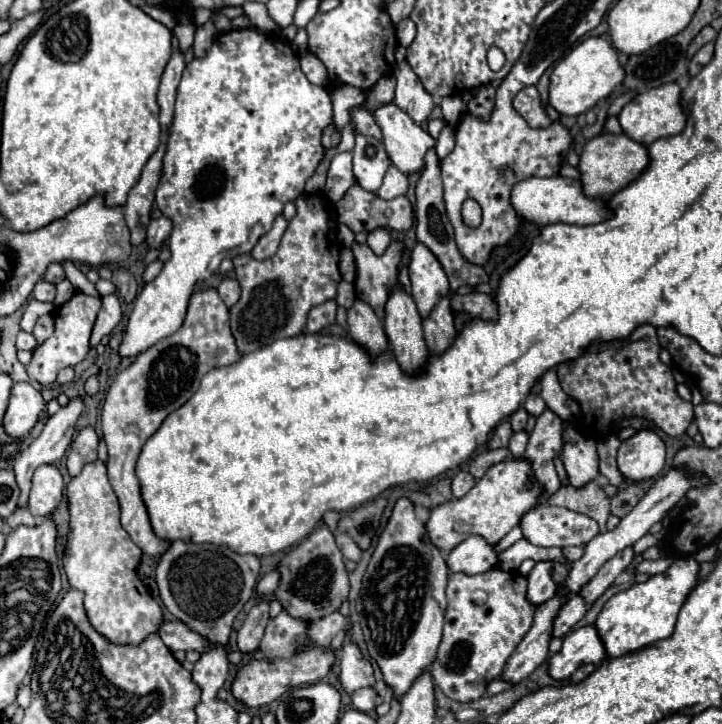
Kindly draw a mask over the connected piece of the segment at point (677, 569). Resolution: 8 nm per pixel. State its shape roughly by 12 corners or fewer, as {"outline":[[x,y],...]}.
{"outline":[[699,562],[615,594],[595,628],[607,656],[673,634]]}

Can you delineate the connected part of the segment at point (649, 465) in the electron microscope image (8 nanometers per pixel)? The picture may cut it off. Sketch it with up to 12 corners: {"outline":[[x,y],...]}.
{"outline":[[653,430],[621,442],[617,464],[627,480],[665,466],[665,442]]}

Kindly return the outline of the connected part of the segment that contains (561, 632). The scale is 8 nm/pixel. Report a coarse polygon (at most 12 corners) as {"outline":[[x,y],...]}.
{"outline":[[581,594],[565,602],[555,618],[557,638],[585,616],[585,598]]}

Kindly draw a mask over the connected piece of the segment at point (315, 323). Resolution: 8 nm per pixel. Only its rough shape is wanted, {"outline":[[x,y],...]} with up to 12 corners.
{"outline":[[335,300],[315,306],[307,318],[307,332],[315,334],[335,324]]}

